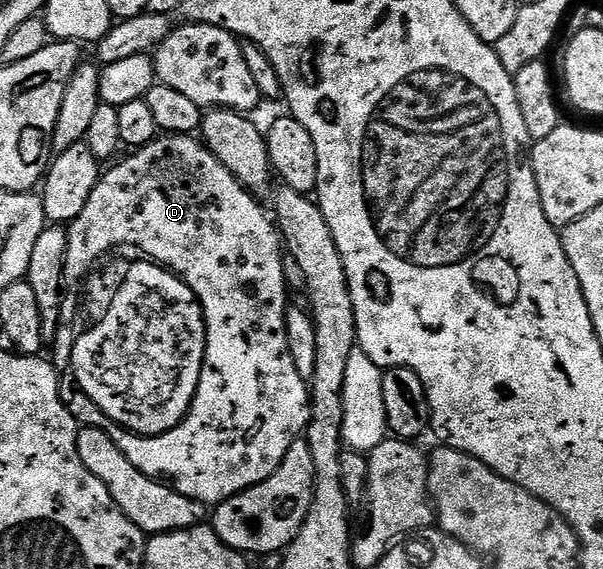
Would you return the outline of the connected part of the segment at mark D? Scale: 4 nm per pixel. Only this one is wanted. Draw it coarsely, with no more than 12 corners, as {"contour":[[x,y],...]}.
{"contour":[[158,136],[68,223],[66,283],[116,246],[205,315],[187,415],[145,437],[64,395],[202,504],[309,425],[283,239],[204,142]]}

